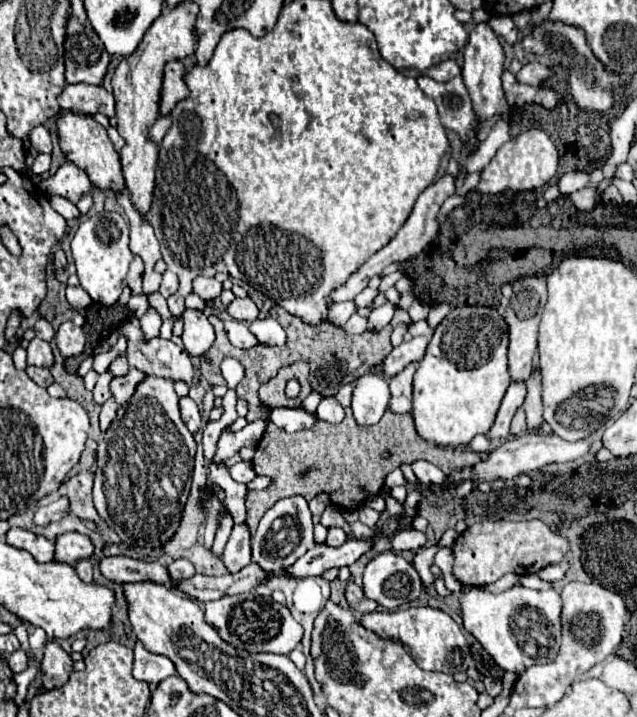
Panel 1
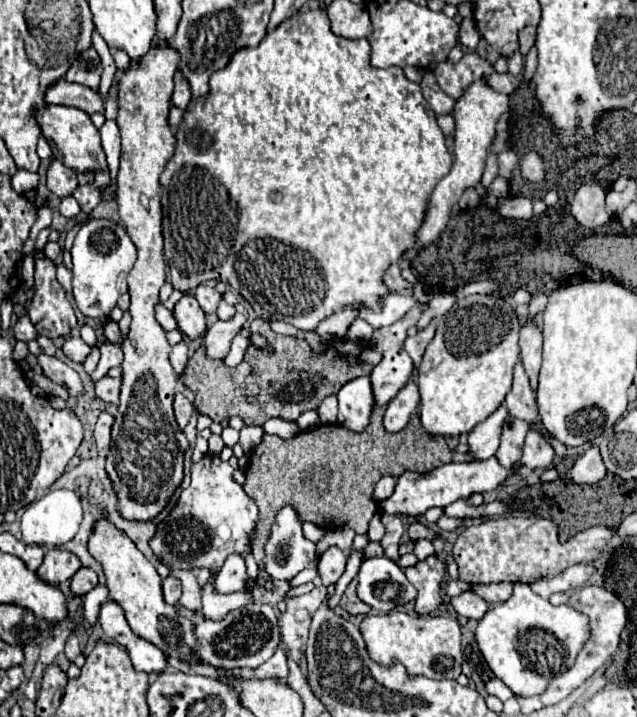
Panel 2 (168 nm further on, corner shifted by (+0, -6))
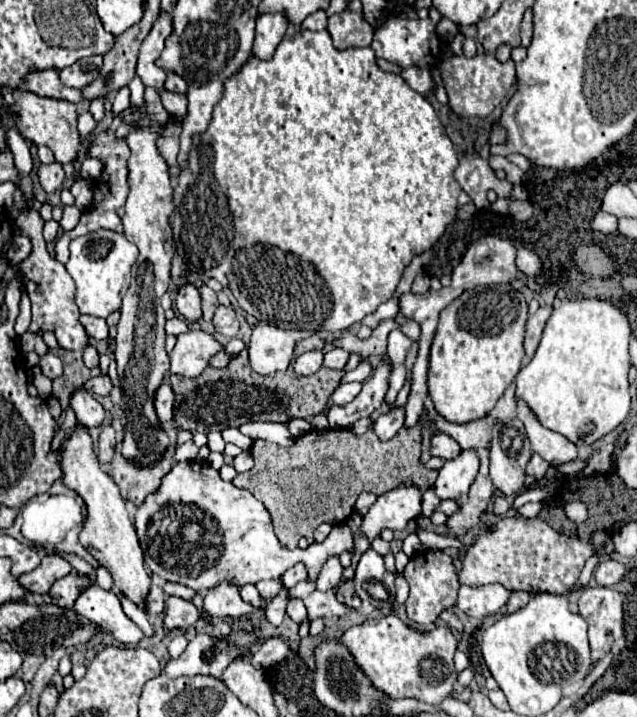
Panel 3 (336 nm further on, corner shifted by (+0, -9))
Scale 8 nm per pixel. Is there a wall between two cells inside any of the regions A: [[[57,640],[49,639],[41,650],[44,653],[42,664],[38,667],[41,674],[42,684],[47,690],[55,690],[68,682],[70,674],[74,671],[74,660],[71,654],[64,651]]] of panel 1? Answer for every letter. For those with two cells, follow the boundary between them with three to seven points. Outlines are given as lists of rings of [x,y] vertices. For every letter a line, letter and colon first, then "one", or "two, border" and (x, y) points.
A: one

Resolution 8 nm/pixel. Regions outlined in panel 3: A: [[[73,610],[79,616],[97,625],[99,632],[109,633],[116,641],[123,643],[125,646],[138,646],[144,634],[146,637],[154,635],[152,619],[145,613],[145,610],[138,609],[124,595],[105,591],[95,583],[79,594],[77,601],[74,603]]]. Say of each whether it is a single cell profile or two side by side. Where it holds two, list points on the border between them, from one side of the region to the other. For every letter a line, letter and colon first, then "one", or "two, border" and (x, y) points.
A: two, border (117, 593), (123, 612), (144, 633)

